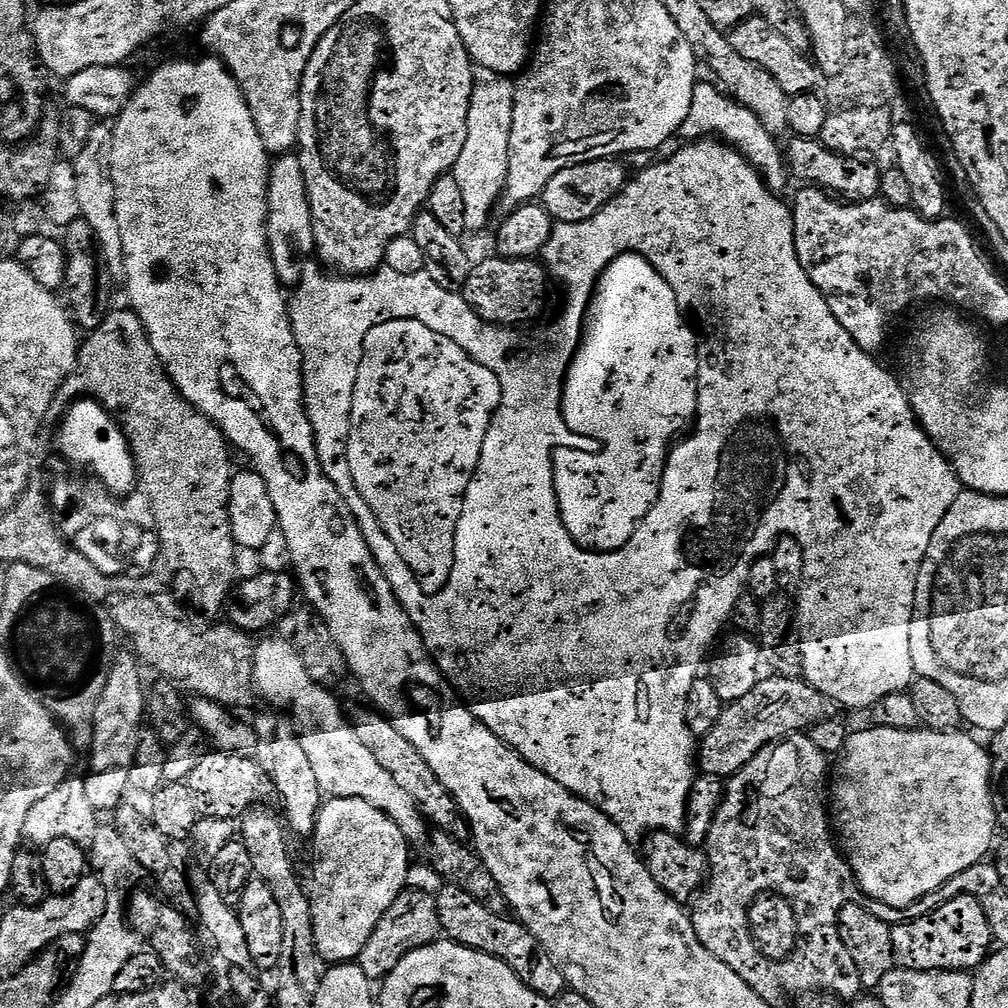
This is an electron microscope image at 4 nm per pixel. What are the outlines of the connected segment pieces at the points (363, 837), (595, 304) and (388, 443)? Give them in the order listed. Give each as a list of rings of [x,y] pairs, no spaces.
[[[328,798],[317,810],[316,825],[310,837],[312,934],[317,957],[324,962],[328,960],[329,965],[347,964],[359,958],[382,914],[390,910],[405,887],[404,842],[395,822],[380,811],[384,810],[358,798]]]
[[[623,252],[621,256],[614,258],[614,262],[610,262],[610,266],[606,266],[606,270],[596,281],[590,301],[592,301],[592,305],[589,306],[588,316],[586,312],[586,319],[582,324],[584,341],[581,342],[580,349],[575,349],[572,362],[568,366],[568,376],[564,379],[564,397],[560,400],[560,411],[563,413],[563,423],[565,425],[568,423],[569,430],[578,439],[589,440],[590,443],[597,444],[600,449],[597,452],[586,452],[582,448],[574,450],[572,448],[560,449],[559,447],[554,454],[553,476],[557,493],[568,492],[568,508],[566,504],[564,522],[566,530],[573,534],[579,533],[579,528],[584,532],[592,532],[588,536],[587,544],[591,551],[617,552],[622,546],[626,546],[626,542],[630,542],[636,525],[640,523],[642,518],[646,518],[646,514],[652,508],[652,503],[656,500],[660,475],[664,473],[664,462],[668,458],[674,441],[681,435],[679,432],[687,424],[689,427],[696,419],[696,375],[698,374],[696,345],[698,336],[693,329],[691,332],[684,325],[683,318],[685,319],[685,317],[682,315],[680,303],[674,298],[674,290],[670,290],[666,278],[662,278],[662,274],[658,274],[658,270],[654,270],[654,266],[650,266],[650,262],[646,262],[646,258],[642,258],[636,252]]]
[[[420,322],[383,323],[376,331],[371,331],[367,339],[367,351],[364,351],[363,367],[360,368],[360,384],[356,384],[356,432],[352,432],[352,476],[356,476],[356,484],[360,484],[360,492],[368,496],[368,504],[376,508],[376,516],[384,520],[384,528],[388,528],[388,536],[396,542],[396,548],[404,555],[404,560],[419,573],[424,580],[424,588],[438,588],[448,573],[449,549],[451,547],[451,530],[453,507],[456,492],[464,488],[464,472],[468,472],[468,452],[472,452],[472,412],[488,412],[492,398],[486,394],[494,385],[492,371],[486,366],[478,366],[462,349],[454,346],[446,338],[434,334],[432,330],[421,327]]]

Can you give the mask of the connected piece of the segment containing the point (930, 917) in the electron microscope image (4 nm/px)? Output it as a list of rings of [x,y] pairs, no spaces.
[[[956,896],[938,905],[932,912],[892,928],[892,958],[895,967],[919,972],[975,970],[984,963],[993,944],[987,914],[979,901],[972,896]]]

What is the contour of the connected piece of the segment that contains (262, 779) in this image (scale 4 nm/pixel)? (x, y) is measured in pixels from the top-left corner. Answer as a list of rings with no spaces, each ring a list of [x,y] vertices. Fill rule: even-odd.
[[[215,750],[205,751],[204,757],[198,762],[198,767],[190,770],[186,785],[194,802],[194,810],[200,818],[233,820],[244,815],[248,808],[259,805],[264,799],[264,787],[269,787],[269,779],[260,764],[255,759],[244,754],[229,754]]]

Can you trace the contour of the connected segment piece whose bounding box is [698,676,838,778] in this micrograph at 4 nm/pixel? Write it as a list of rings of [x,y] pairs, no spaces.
[[[772,676],[761,678],[744,698],[729,703],[723,709],[721,716],[714,722],[713,729],[705,734],[698,744],[698,768],[705,776],[719,778],[731,778],[742,770],[750,758],[754,758],[768,744],[777,743],[785,738],[795,737],[795,732],[807,733],[809,728],[816,724],[823,724],[825,720],[831,720],[837,715],[838,705],[826,694],[814,690],[804,683],[803,679],[787,680],[784,676]]]

